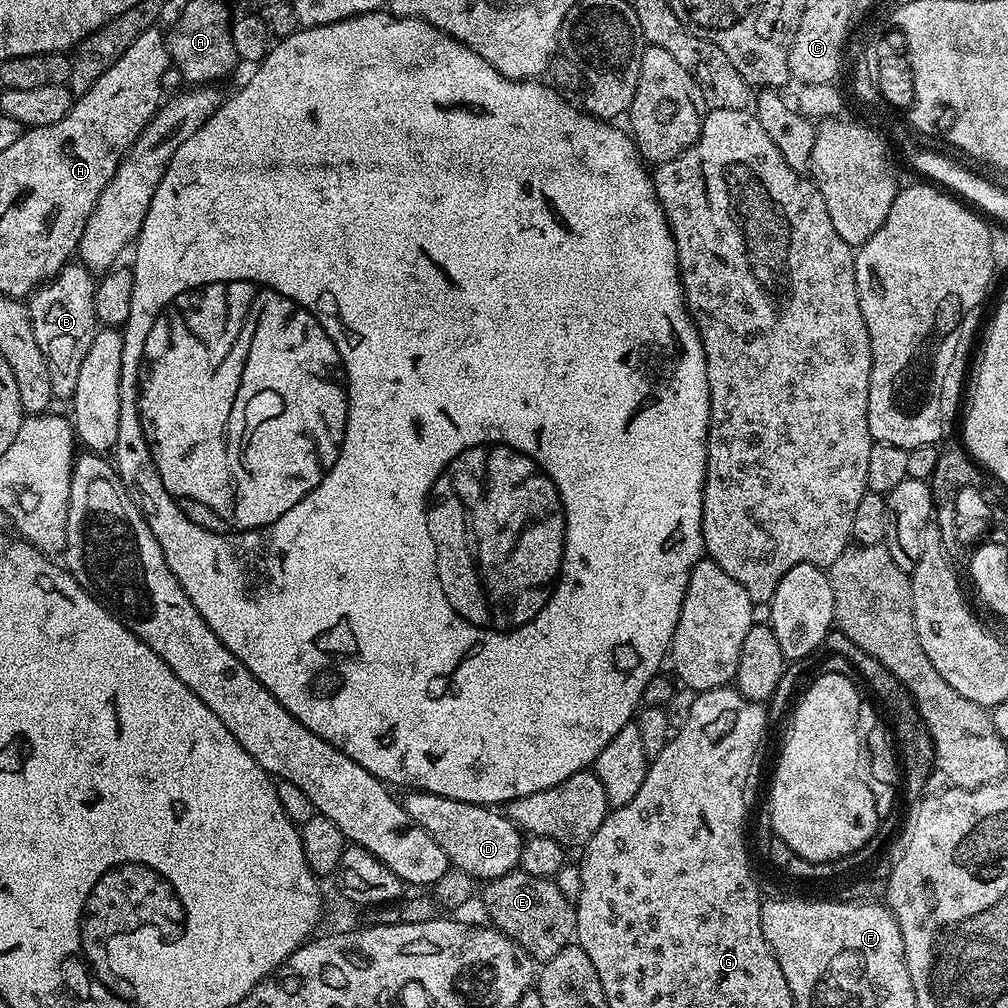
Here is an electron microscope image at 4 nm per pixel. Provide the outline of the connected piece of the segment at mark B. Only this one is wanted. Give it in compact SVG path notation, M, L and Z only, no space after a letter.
M69 262L61 272L31 293L27 301L28 313L34 326L34 338L42 349L42 355L46 357L46 366L50 366L50 386L57 401L71 401L74 386L78 386L82 361L90 350L90 342L94 342L98 327L94 310L96 286L93 273L83 264Z

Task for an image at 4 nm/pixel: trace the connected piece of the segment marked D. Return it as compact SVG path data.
M412 790L405 796L407 797L403 797L402 803L407 816L422 826L434 838L438 846L442 847L451 867L466 870L466 874L470 874L472 879L477 882L496 880L499 876L505 876L507 872L517 871L524 838L519 828L512 823L505 813L487 805L458 802L456 799L436 795L433 792Z

